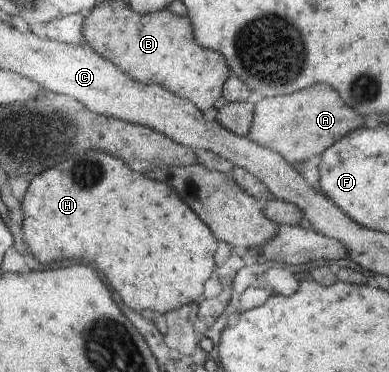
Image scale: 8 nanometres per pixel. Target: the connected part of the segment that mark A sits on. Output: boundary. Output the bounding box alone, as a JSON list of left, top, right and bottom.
[247,83,364,164]

